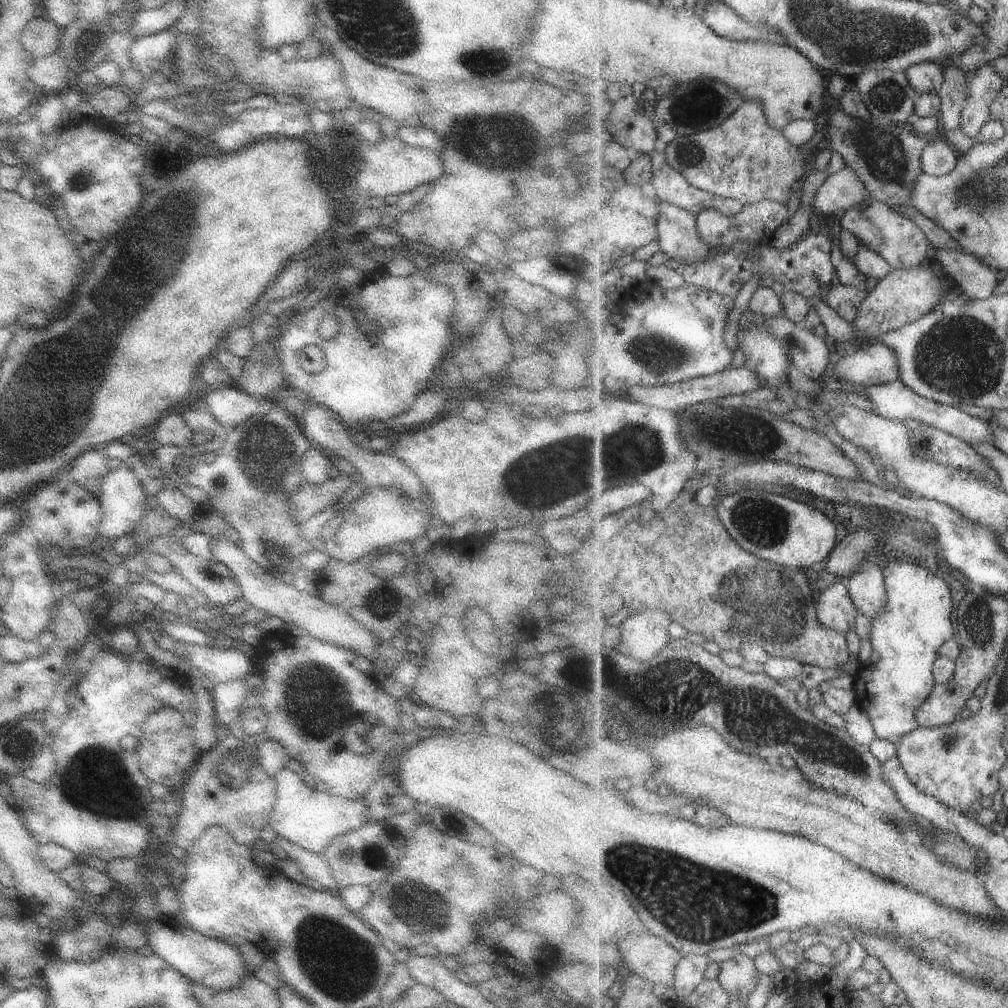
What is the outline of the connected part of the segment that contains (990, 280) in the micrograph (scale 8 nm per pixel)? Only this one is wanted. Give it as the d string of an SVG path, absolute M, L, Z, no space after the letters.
M932 248L932 258L938 259L948 278L972 299L991 297L1007 273L990 266L975 254L951 249Z

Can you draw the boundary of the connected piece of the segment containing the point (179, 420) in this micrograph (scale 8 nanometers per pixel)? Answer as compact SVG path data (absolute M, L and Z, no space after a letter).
M167 414L151 430L150 438L160 445L192 447L195 432L186 424L182 414Z

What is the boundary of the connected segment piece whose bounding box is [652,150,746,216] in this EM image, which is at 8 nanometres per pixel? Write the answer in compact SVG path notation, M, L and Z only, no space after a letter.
M666 150L658 152L652 162L655 174L653 186L656 197L662 198L662 201L670 202L697 215L710 208L716 208L726 216L738 216L744 210L746 204L741 200L720 198L693 185L680 169L674 168L668 162Z

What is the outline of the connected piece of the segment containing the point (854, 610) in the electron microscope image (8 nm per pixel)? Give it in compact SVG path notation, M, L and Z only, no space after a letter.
M845 580L828 587L820 595L817 608L822 624L828 625L828 628L836 628L844 634L852 632L860 614Z

